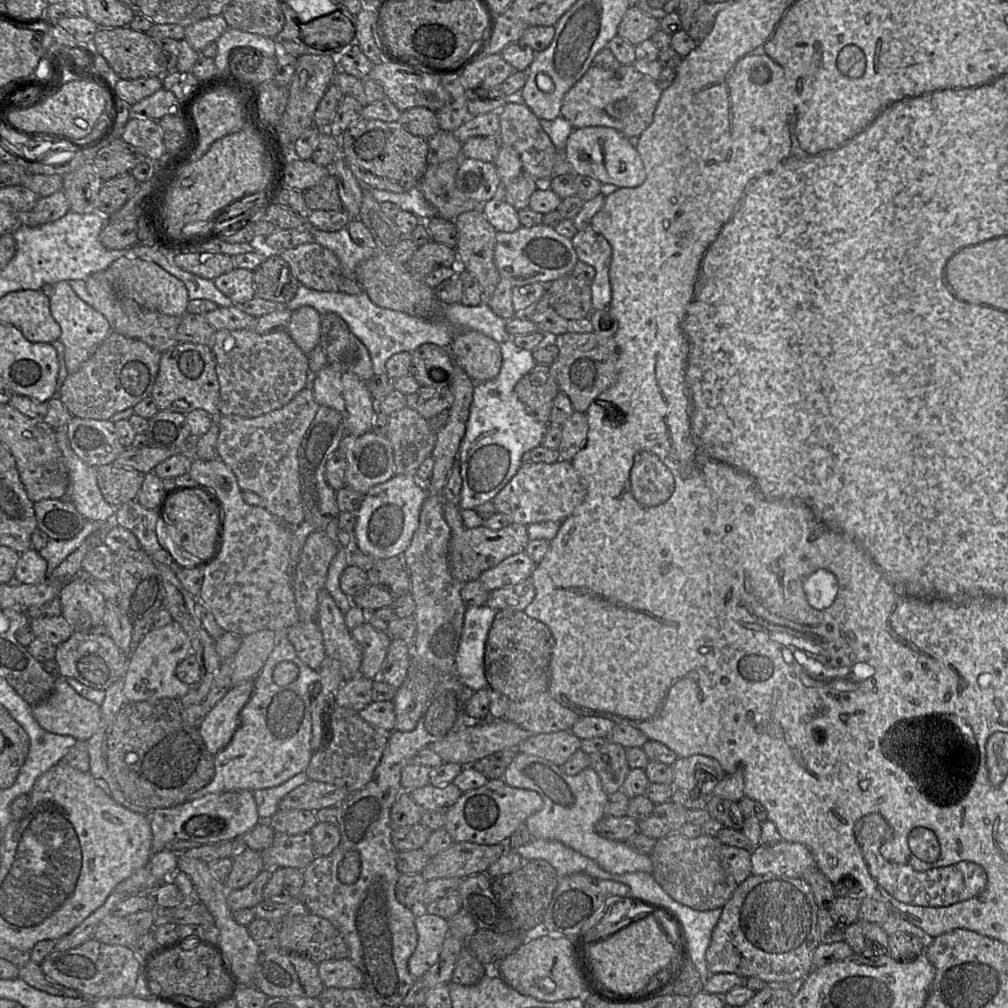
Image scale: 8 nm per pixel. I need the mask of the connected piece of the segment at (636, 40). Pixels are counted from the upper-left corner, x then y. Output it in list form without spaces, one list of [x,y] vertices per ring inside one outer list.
[[[634,5],[627,9],[618,26],[617,35],[635,46],[650,39],[658,29],[659,19]]]

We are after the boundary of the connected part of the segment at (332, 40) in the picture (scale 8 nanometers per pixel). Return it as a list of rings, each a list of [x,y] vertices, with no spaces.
[[[334,11],[308,23],[300,23],[300,37],[317,50],[349,47],[355,42],[355,27],[341,12]]]

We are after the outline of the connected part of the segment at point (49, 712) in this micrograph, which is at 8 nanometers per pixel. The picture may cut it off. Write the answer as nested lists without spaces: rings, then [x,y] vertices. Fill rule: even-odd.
[[[57,676],[52,693],[42,702],[31,705],[31,713],[39,726],[54,734],[69,735],[87,741],[97,731],[102,717],[100,705],[80,696],[66,681]]]

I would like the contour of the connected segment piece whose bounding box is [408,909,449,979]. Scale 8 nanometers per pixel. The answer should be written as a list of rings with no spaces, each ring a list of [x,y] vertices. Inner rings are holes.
[[[425,909],[417,911],[415,927],[418,934],[416,949],[408,962],[408,969],[415,978],[421,978],[438,960],[443,942],[449,934],[448,921],[431,915]]]

